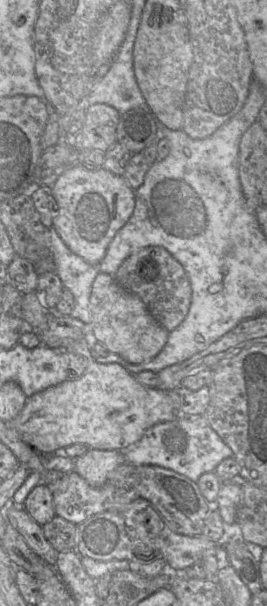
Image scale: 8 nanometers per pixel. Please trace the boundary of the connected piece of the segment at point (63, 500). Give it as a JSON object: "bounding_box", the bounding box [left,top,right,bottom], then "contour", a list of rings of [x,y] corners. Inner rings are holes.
{"bounding_box":[46,464,210,536],"contour":[[[121,464],[108,475],[107,482],[99,487],[91,486],[76,472],[65,473],[60,479],[46,486],[53,494],[53,505],[56,515],[77,525],[96,513],[123,509],[135,499],[144,498],[153,504],[172,530],[186,536],[198,536],[202,534],[204,521],[210,512],[208,502],[201,494],[195,481],[183,474],[160,466]]]}

